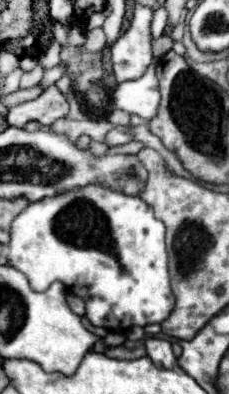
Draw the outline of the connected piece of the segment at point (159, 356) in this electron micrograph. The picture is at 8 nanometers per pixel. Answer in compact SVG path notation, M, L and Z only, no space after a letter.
M149 337L147 343L147 357L151 357L151 361L157 365L157 367L163 367L163 369L173 369L177 367L177 357L173 353L173 347L167 339L159 339L159 337Z

